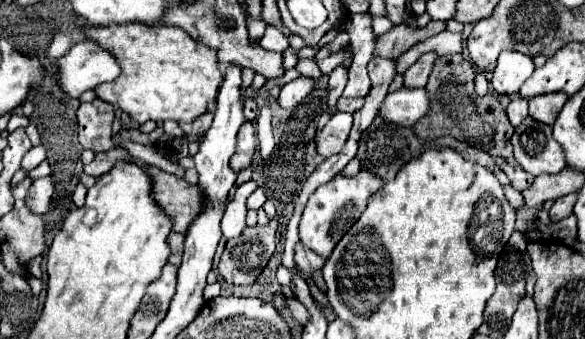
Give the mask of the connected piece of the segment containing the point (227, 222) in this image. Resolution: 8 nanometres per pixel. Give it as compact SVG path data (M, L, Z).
M248 180L236 188L234 198L228 202L224 218L222 218L222 234L224 238L234 238L246 228L246 198L256 190L256 182Z

